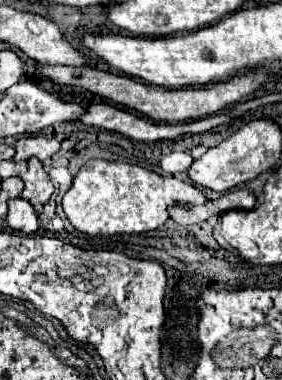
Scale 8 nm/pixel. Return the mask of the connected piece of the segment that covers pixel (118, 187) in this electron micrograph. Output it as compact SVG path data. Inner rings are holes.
M91 159L79 169L71 189L63 195L63 213L85 235L123 235L161 227L167 221L169 205L201 205L205 201L197 187L175 177L163 177L139 165Z

